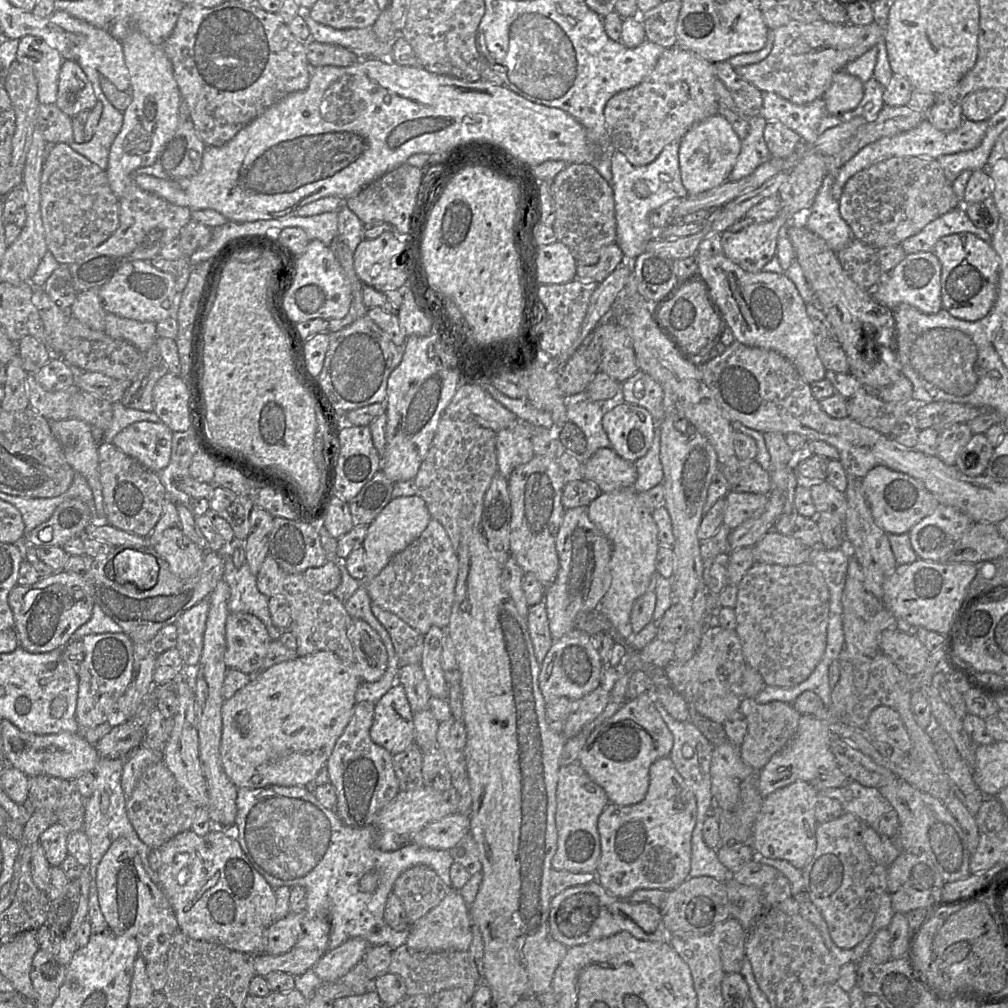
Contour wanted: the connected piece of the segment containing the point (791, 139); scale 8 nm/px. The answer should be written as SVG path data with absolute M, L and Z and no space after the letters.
M767 121L763 136L769 153L774 158L787 158L803 141L796 132L778 121Z

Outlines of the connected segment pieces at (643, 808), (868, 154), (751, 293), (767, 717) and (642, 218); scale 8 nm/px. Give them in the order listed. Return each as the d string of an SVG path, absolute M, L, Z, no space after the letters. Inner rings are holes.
M669 756L655 761L649 769L649 787L645 798L634 805L609 803L598 818L601 855L595 871L598 881L610 894L628 900L637 890L671 891L689 878L691 868L692 833L697 820L694 793L676 770Z
M927 119L922 120L915 128L897 134L892 137L884 137L873 143L870 143L860 149L850 160L848 160L840 169L832 186L832 196L834 199L840 199L846 182L856 173L868 166L891 157L930 157L937 159L939 156L954 154L962 151L968 151L976 148L982 142L988 127L988 120L969 121L963 119L960 126L949 132L941 131L935 128Z
M696 255L700 274L706 280L712 298L735 340L743 345L773 350L788 359L807 383L825 379L824 368L815 345L813 327L795 285L784 275L744 271L720 255Z
M743 698L739 711L747 720L747 733L739 752L742 760L755 770L762 770L769 760L791 741L796 733L800 713L792 705L773 701L759 704L753 698Z
M680 141L667 145L658 157L644 166L634 166L619 151L611 159L612 190L615 201L616 240L627 261L633 261L646 251L657 230L649 221L650 213L674 198L685 198L688 192L682 184L679 167Z

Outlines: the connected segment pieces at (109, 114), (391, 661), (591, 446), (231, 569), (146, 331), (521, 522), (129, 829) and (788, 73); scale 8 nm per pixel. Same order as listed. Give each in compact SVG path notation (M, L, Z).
M80 63L80 65L92 83L94 93L103 105L103 110L91 140L83 143L72 142L69 145L75 152L106 171L112 143L123 124L123 112L117 110L102 92L101 75L97 69L87 63Z
M382 640L388 653L388 666L381 678L375 682L362 681L355 693L356 702L368 701L374 705L380 698L397 683L398 673L400 670L398 659L393 645L386 645L385 640Z
M622 391L603 402L587 400L568 404L568 396L565 397L567 420L574 423L583 432L587 442L586 451L582 455L582 462L588 460L599 448L612 448L602 426L602 417L607 411L624 402Z
M225 550L216 553L225 557L225 569L222 579L229 585L231 595L228 601L230 613L249 613L260 619L266 626L272 640L277 640L282 633L290 632L289 628L276 627L271 619L268 601L269 597L262 594L256 583L257 575L253 575L247 564L235 567Z
M113 313L105 315L105 333L114 339L122 339L132 343L145 354L155 342L156 323L123 318Z
M535 456L530 462L516 467L508 479L508 490L512 506L510 523L510 556L526 574L533 574L546 587L551 585L559 570L559 557L556 551L556 536L563 522L565 507L562 504L562 491L566 484L555 458Z
M144 743L134 748L128 755L118 759L107 759L99 756L97 766L94 769L94 791L85 803L85 817L83 830L90 842L90 887L88 894L88 915L87 918L91 925L91 931L94 934L106 931L109 926L103 916L99 901L96 884L96 872L98 865L108 851L111 844L118 838L126 838L139 851L144 867L148 867L147 847L137 836L126 814L126 800L135 788L140 776L144 770L151 764L162 759L162 755L153 752Z
M791 19L788 24L774 29L773 36L772 50L764 60L735 67L735 71L762 93L773 92L794 104L805 105L823 96L836 72L883 40L884 28L875 21L855 26L834 25L824 20L803 23Z

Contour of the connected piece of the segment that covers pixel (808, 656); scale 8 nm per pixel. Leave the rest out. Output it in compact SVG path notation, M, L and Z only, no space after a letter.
M812 564L795 566L753 565L737 584L735 632L743 657L756 670L767 686L792 688L805 681L822 659L826 649L829 614L829 590L822 573Z

